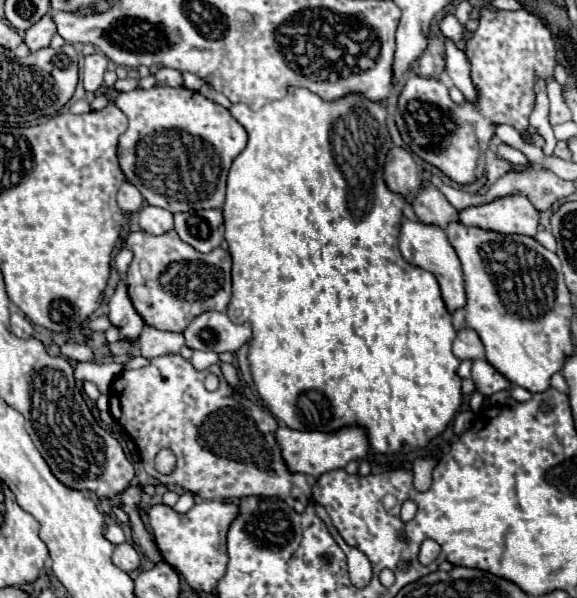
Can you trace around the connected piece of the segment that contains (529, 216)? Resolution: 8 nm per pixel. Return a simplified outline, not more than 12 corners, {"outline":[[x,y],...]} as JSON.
{"outline":[[505,195],[461,209],[465,225],[535,237],[527,197]]}

